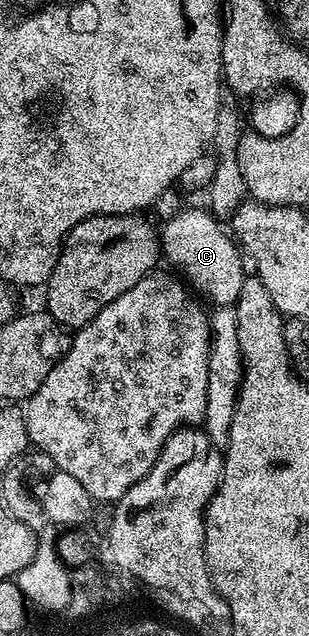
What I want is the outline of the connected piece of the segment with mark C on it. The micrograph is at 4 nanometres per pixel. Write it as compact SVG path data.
M187 207L181 213L177 213L177 217L162 224L161 251L165 259L176 267L174 270L200 296L208 295L215 305L234 305L239 302L239 294L245 285L244 256L236 240L228 234L225 227L223 232L223 227L224 224L216 219L211 211L203 211L201 207Z

